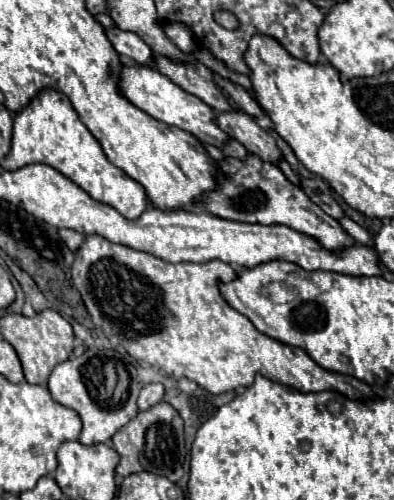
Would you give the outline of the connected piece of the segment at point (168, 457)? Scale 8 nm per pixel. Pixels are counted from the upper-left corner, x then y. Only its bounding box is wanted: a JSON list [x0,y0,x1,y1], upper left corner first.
[111,402,187,478]

